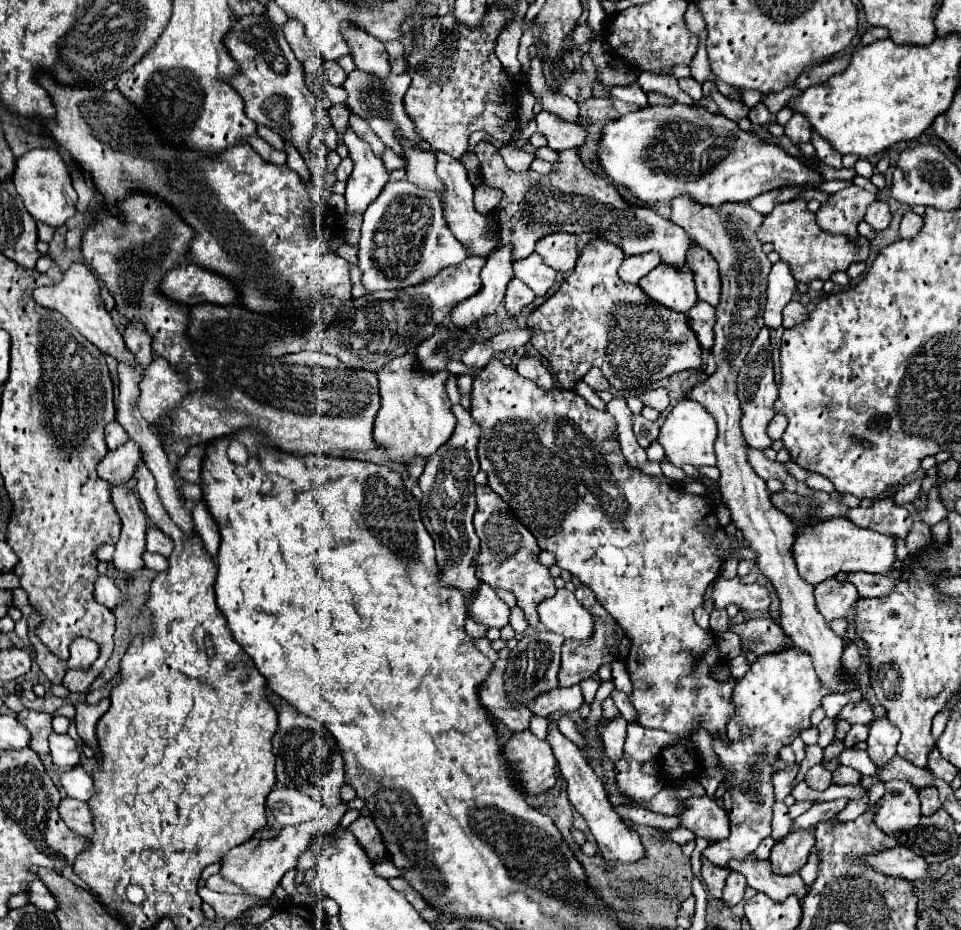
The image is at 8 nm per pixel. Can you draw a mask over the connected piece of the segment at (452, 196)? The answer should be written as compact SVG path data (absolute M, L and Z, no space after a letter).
M434 152L436 154L436 176L444 182L446 190L444 190L444 198L442 200L442 210L444 210L444 220L446 220L446 226L450 228L450 232L468 246L468 252L472 256L482 256L486 258L498 244L500 240L498 238L492 238L488 240L484 234L488 232L488 218L484 214L478 214L474 210L474 204L472 204L472 194L474 194L474 188L472 184L468 182L466 178L466 170L464 170L464 164L460 160L454 160L452 156L448 154L442 154L442 152Z

